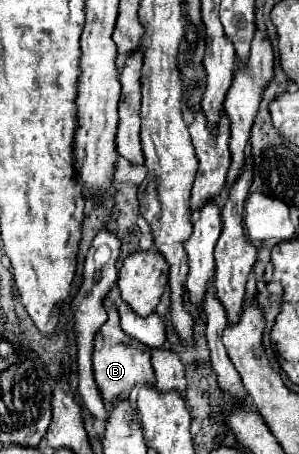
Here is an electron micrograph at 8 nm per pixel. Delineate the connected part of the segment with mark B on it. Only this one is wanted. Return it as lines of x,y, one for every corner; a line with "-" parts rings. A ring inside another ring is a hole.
105,299
105,309
109,319
101,325
101,329
95,335
95,349
93,349
93,371
95,371
95,383
103,395
103,401
107,405
113,405
119,397
127,395
137,383
141,385
155,385
155,375
151,367
151,349
147,345
141,345
139,341
127,337
123,329
119,327
119,313
117,307

